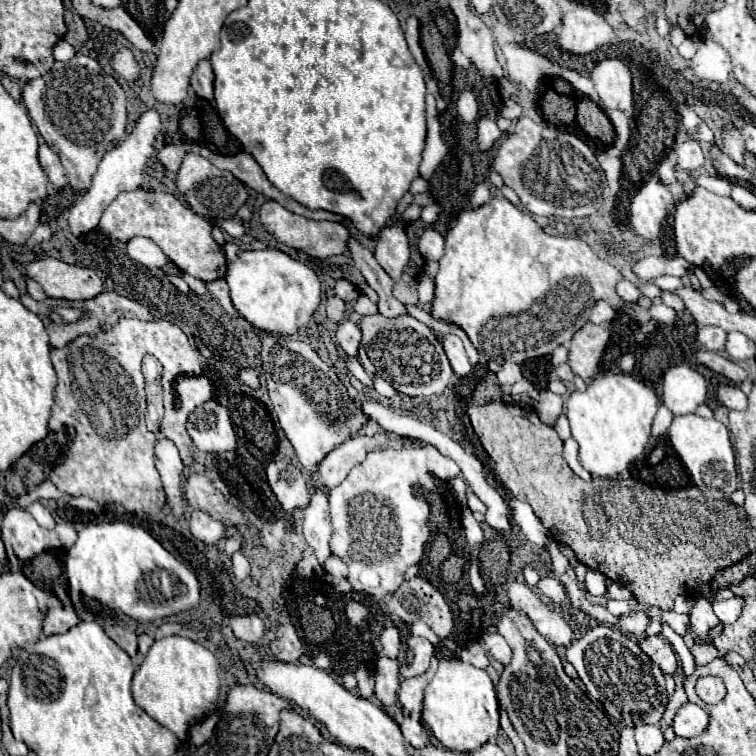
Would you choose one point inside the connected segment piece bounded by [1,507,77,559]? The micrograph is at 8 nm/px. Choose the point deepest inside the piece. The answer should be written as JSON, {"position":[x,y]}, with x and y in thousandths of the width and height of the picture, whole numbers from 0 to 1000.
{"position":[25,698]}

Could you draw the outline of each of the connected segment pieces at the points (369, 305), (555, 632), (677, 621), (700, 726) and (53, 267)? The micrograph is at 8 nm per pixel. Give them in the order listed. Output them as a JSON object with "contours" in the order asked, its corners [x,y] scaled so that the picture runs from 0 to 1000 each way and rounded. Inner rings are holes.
{"contours":[[[[480,388],[472,393],[472,398],[467,401],[467,411],[475,417],[493,417],[499,414],[499,403],[493,398],[488,398]]],[[[676,769],[671,771],[668,782],[673,798],[679,798],[681,806],[692,808],[724,848],[729,848],[737,856],[750,856],[755,851],[758,845],[755,829],[713,792],[708,779],[697,776],[689,769]]],[[[877,811],[877,813],[866,813],[866,819],[872,821],[882,821],[885,827],[888,827],[888,832],[893,835],[893,837],[898,837],[901,843],[906,840],[906,835],[909,835],[909,829],[911,829],[911,816],[909,813],[896,813],[896,811]]],[[[906,930],[896,938],[890,948],[890,967],[896,975],[917,975],[933,967],[935,962],[935,943],[917,930]]],[[[57,340],[36,351],[36,364],[44,366],[62,393],[73,396],[123,396],[136,388],[136,372],[123,356],[91,351],[81,343]]]]}

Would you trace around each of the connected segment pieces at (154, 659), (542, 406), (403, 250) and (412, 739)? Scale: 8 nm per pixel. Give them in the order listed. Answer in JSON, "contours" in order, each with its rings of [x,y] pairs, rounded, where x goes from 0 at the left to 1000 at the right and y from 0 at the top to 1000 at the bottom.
{"contours":[[[[226,840],[200,853],[184,888],[176,893],[173,909],[179,930],[208,956],[226,964],[239,980],[247,978],[253,959],[287,938],[290,911],[284,866],[274,856],[239,840]]],[[[721,517],[721,520],[716,522],[708,544],[710,544],[710,552],[713,552],[721,562],[731,565],[734,557],[737,557],[737,552],[739,552],[742,544],[745,544],[745,528],[742,528],[739,522],[729,520],[729,517]]],[[[512,298],[501,308],[497,321],[493,337],[499,348],[517,369],[530,366],[542,337],[542,321],[536,303],[528,298]]],[[[537,947],[533,951],[533,956],[529,956],[529,964],[533,975],[538,978],[538,983],[549,991],[560,991],[570,983],[567,978],[567,967],[560,962],[560,956],[556,952],[546,952],[542,947]]]]}

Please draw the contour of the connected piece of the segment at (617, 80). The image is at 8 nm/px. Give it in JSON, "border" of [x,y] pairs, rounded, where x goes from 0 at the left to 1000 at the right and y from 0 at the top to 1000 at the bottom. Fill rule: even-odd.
{"border":[[[824,78],[792,81],[782,94],[782,107],[795,128],[791,138],[799,148],[800,144],[821,144],[824,149],[837,147],[837,104]]]}

